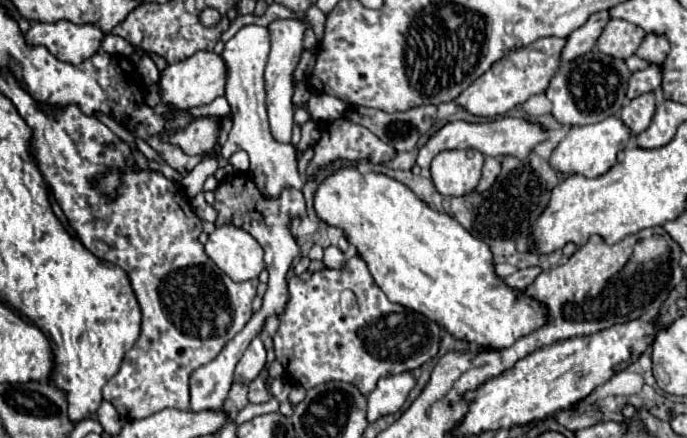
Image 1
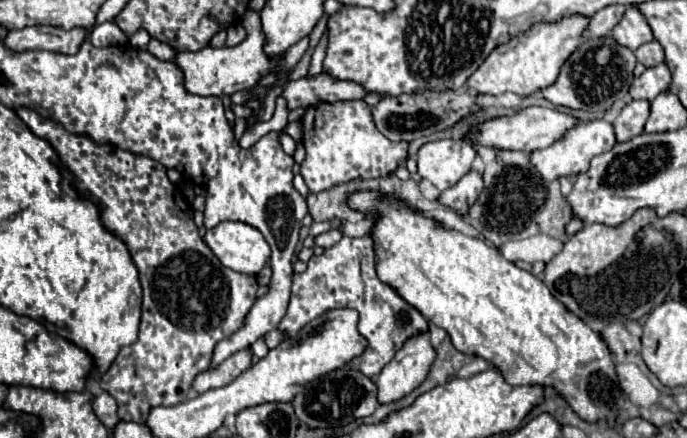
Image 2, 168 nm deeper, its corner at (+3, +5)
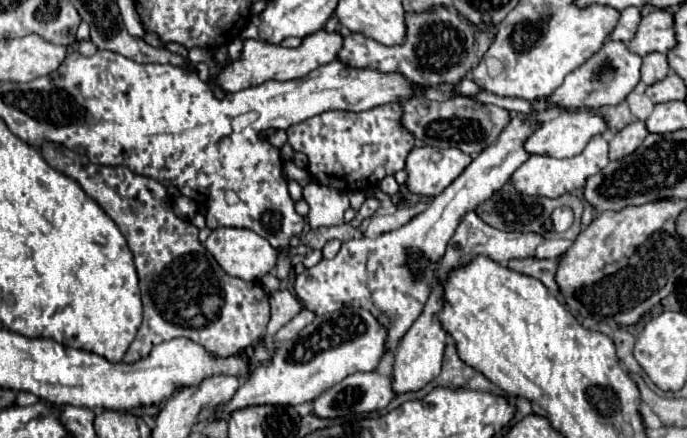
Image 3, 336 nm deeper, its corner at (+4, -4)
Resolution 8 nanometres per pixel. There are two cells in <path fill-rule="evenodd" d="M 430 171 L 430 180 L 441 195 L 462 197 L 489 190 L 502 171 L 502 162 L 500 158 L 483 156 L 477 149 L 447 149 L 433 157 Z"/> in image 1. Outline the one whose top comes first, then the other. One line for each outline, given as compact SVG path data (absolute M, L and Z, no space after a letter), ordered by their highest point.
M447 149L433 157L433 186L444 196L462 197L474 192L483 170L484 156L477 149Z
M484 156L481 179L479 181L479 184L477 184L477 187L475 187L473 193L480 194L486 190L489 190L496 180L496 177L499 176L499 172L501 171L502 162L500 158Z

